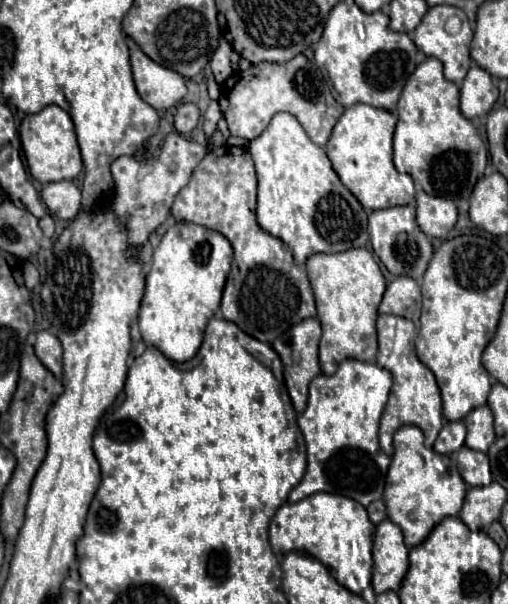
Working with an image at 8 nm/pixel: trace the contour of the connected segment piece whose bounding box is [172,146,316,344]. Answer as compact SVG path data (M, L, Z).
M218 146L214 150L210 150L206 154L206 158L196 166L188 186L184 186L180 190L180 194L174 200L172 206L172 216L178 222L194 222L194 224L202 224L210 230L216 230L220 234L224 234L232 248L234 248L234 262L232 262L232 272L228 276L226 288L224 288L224 296L222 296L222 316L234 324L238 324L238 328L242 328L246 334L254 336L260 342L272 344L282 332L288 332L294 324L302 322L304 318L312 318L316 316L316 306L314 306L314 296L312 296L312 288L306 276L306 268L296 266L290 248L270 236L268 232L264 232L256 219L257 204L257 176L254 172L254 162L252 156L246 148L236 148L236 146Z

